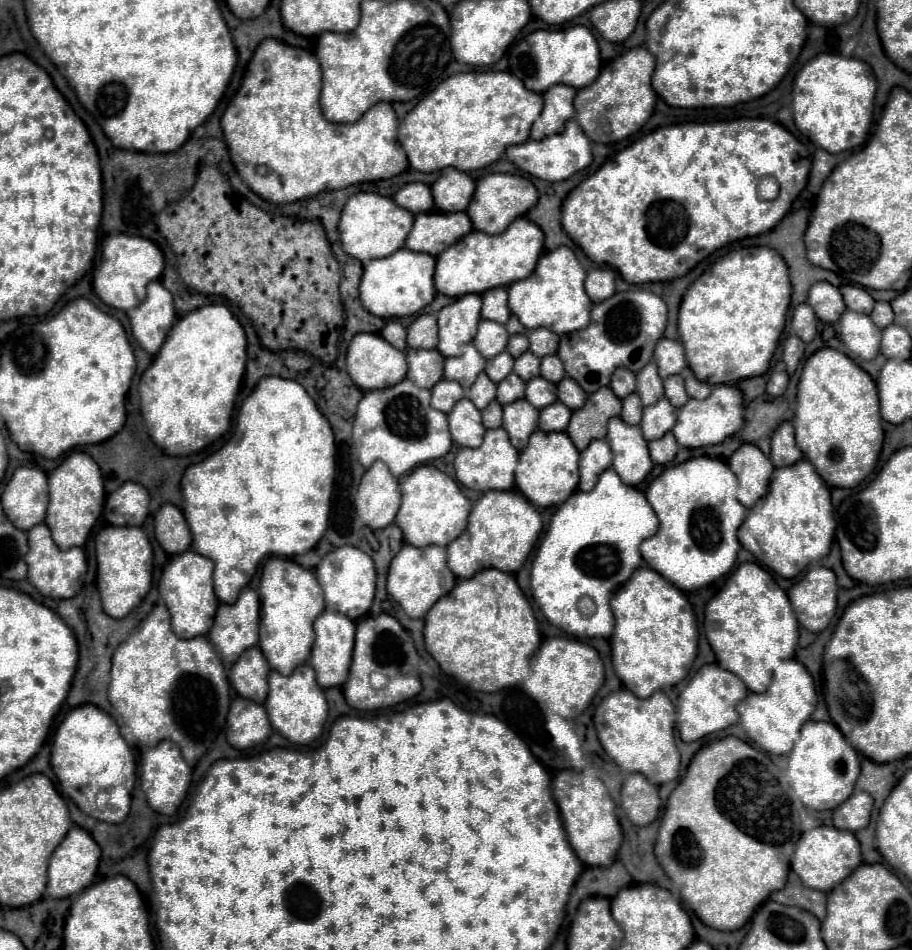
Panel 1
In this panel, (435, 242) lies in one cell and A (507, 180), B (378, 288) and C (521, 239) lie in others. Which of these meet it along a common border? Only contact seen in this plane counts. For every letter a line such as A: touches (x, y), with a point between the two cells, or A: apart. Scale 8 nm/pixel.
A: touches (470, 219)
B: touches (420, 252)
C: touches (453, 242)

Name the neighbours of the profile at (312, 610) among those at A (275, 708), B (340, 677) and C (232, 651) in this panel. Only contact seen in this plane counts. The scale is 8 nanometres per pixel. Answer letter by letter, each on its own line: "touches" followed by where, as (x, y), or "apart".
A: touches (291, 672)
B: touches (314, 634)
C: touches (260, 614)

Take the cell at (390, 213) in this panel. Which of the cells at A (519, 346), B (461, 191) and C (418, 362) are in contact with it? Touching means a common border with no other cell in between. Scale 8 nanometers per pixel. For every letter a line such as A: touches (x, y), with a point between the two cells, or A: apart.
A: apart
B: apart
C: apart

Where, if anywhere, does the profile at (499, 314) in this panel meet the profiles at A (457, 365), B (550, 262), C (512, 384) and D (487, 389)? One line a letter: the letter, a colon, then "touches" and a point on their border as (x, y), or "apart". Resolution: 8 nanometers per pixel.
A: apart
B: touches (507, 301)
C: apart
D: apart

